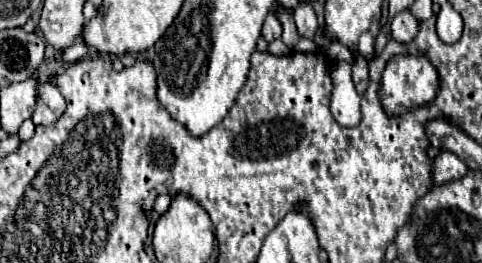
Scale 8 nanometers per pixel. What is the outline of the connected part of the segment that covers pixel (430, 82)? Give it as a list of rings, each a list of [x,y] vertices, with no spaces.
[[[426,53],[394,55],[382,73],[380,105],[388,117],[400,117],[408,111],[414,111],[416,107],[432,105],[438,91],[440,91],[440,73]]]

